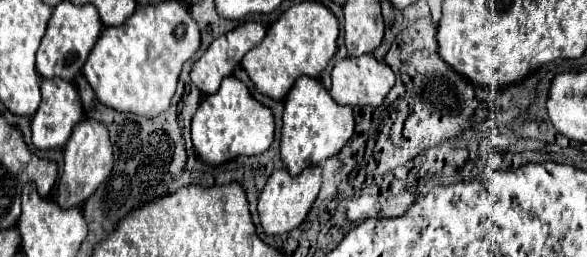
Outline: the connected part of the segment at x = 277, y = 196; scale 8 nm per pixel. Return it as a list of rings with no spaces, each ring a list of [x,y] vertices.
[[[319,165],[305,169],[297,177],[291,177],[285,169],[275,171],[269,177],[269,181],[257,201],[257,211],[259,211],[263,231],[267,235],[279,235],[279,233],[289,233],[289,231],[297,229],[303,223],[303,219],[307,217],[307,213],[319,193],[319,187],[321,187],[321,167]]]

